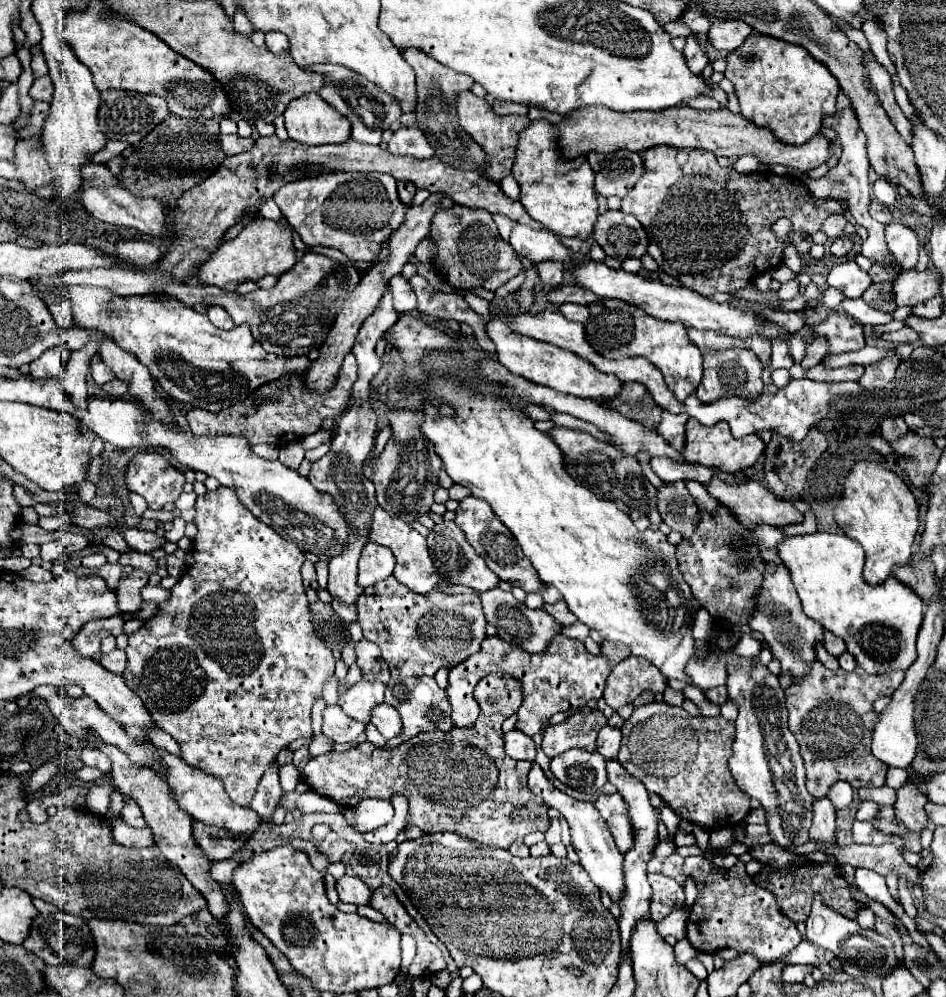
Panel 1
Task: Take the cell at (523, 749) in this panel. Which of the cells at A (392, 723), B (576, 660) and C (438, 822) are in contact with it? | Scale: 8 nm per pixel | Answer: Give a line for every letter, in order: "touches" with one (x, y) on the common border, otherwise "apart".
A: apart
B: touches (524, 732)
C: touches (510, 756)

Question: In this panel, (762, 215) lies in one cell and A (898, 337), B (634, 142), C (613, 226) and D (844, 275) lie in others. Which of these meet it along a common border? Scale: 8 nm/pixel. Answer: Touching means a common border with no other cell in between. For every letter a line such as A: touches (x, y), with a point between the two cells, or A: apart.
A: apart
B: touches (680, 148)
C: touches (640, 224)
D: apart

